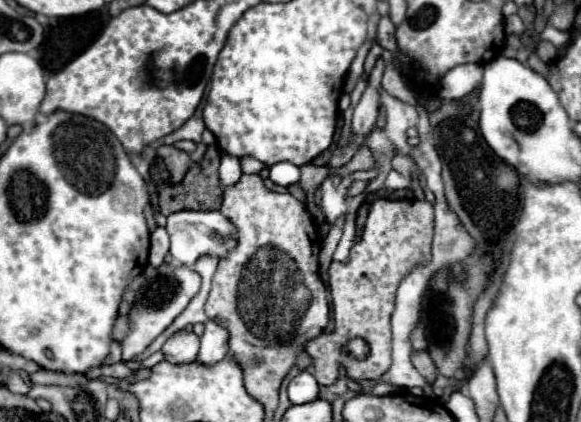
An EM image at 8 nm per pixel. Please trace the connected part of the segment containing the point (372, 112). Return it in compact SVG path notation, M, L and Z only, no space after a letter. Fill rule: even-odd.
M380 57L376 61L370 77L368 77L366 91L362 93L362 99L354 109L352 135L368 137L370 131L374 129L376 119L378 119L378 107L380 107L380 81L382 81L382 75L384 75L384 61Z

